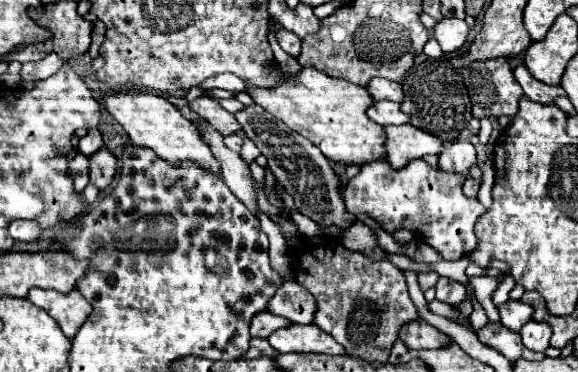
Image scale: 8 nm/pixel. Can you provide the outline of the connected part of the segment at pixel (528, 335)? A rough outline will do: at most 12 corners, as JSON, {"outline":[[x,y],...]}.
{"outline":[[527,322],[519,332],[525,348],[545,352],[551,326]]}

